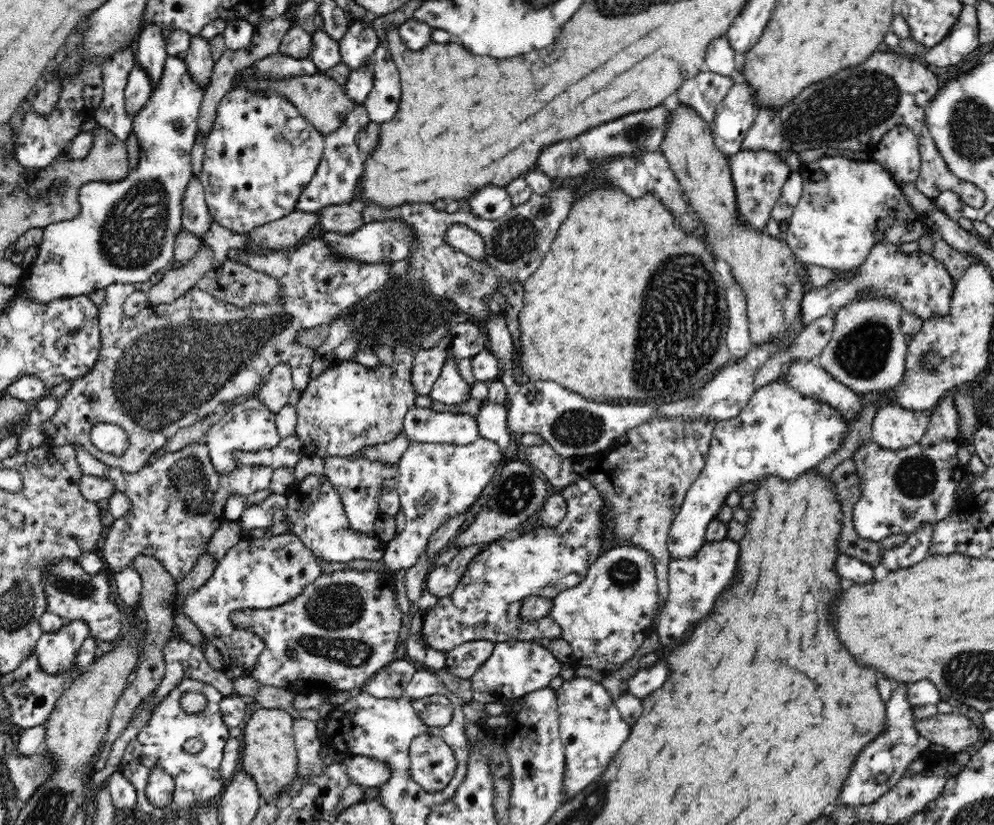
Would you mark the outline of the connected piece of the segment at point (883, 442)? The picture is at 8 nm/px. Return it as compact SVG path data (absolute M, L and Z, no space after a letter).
M897 404L880 406L871 421L871 438L886 450L908 448L920 442L928 423L929 416L922 411L902 408Z

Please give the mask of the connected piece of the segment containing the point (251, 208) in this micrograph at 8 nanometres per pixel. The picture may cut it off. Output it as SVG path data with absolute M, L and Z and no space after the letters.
M242 87L230 89L218 103L214 124L212 130L205 138L205 151L202 172L199 174L200 182L204 187L205 201L209 208L211 218L218 224L235 233L248 234L251 230L262 226L263 224L284 218L295 211L296 201L303 191L303 188L311 181L315 175L319 162L323 157L325 147L325 136L319 133L296 109L294 104L290 103L286 97L274 92L252 91Z

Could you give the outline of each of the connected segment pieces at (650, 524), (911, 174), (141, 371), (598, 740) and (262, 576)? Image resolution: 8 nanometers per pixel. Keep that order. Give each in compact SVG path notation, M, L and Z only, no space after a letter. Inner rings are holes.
M652 417L617 436L608 448L601 450L600 455L588 457L586 463L581 457L560 456L546 442L527 446L524 456L526 462L549 481L553 493L561 493L576 480L591 480L609 506L614 536L647 550L654 557L658 606L663 608L669 594L671 554L667 542L670 526L682 508L688 488L705 467L716 422L716 419L708 417L685 421Z
M906 125L895 126L874 147L870 161L881 164L900 187L915 182L921 168L918 137Z
M321 237L311 240L308 244L301 245L299 248L290 251L270 251L266 249L259 249L252 246L246 250L231 249L228 254L229 261L245 264L249 268L256 270L257 272L264 272L273 278L276 278L281 285L280 304L256 304L249 305L245 308L238 308L235 305L224 304L214 297L202 295L201 293L192 292L185 294L180 298L174 300L175 302L151 305L144 311L141 311L132 318L129 318L125 314L126 298L133 294L138 287L132 284L114 284L105 289L106 297L104 297L104 305L99 310L99 328L101 329L101 348L100 354L97 358L94 368L88 375L84 375L82 378L73 382L72 388L68 390L66 396L60 399L60 406L58 410L54 412L54 416L42 423L42 430L45 434L46 442L54 443L56 446L64 446L65 444L81 444L96 460L99 460L102 464L110 467L120 467L122 471L133 473L138 472L150 458L156 450L164 447L164 444L172 438L180 430L180 428L192 426L199 420L206 418L206 416L214 413L214 408L231 401L240 398L241 396L248 396L253 392L258 392L261 386L266 382L271 374L271 370L277 364L282 362L286 363L291 368L293 377L294 392L302 393L308 384L310 384L310 366L316 355L316 349L308 348L303 344L297 342L297 332L302 329L316 328L322 324L330 324L336 318L342 316L342 313L348 310L348 308L354 306L354 304L360 302L364 296L371 292L378 291L382 286L387 286L390 281L390 269L391 263L366 263L353 260L352 258L339 258L336 254L333 254L333 249L322 240ZM110 423L116 424L122 427L128 435L129 447L122 456L114 456L109 453L104 453L100 449L93 445L90 438L91 428L95 424Z
M574 676L564 680L556 691L559 712L559 732L564 743L566 770L564 770L565 800L572 800L602 776L616 752L631 734L631 725L620 715L612 696L602 683L588 677Z
M245 533L242 540L216 564L215 571L204 586L186 598L174 594L170 605L173 611L180 611L190 618L203 636L220 651L224 660L223 671L233 681L251 674L265 644L253 630L236 628L231 614L238 609L265 609L286 604L321 574L314 553L295 534L253 538Z

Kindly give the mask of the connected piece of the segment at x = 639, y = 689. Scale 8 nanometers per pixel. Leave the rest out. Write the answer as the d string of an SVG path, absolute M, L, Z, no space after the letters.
M666 660L656 661L647 669L640 669L633 677L627 680L628 688L638 699L644 700L649 694L660 688L660 684L666 682L670 674L670 667Z

